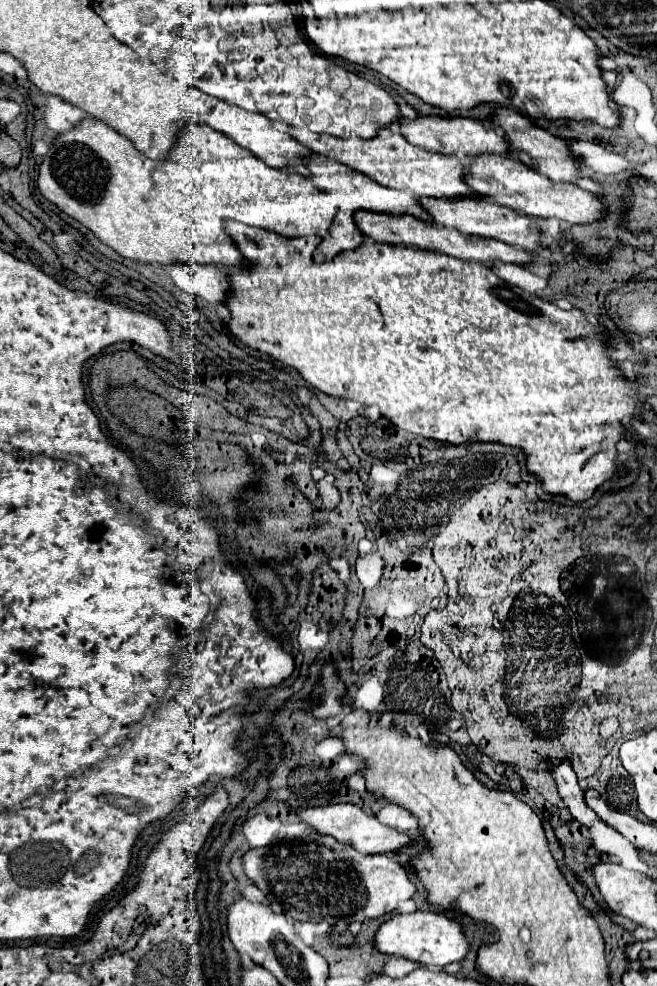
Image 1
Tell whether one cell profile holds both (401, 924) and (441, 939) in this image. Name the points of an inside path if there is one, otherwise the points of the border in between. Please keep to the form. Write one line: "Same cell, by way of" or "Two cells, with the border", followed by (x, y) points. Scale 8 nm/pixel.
Same cell, by way of (430, 941), (437, 948), (445, 942)

